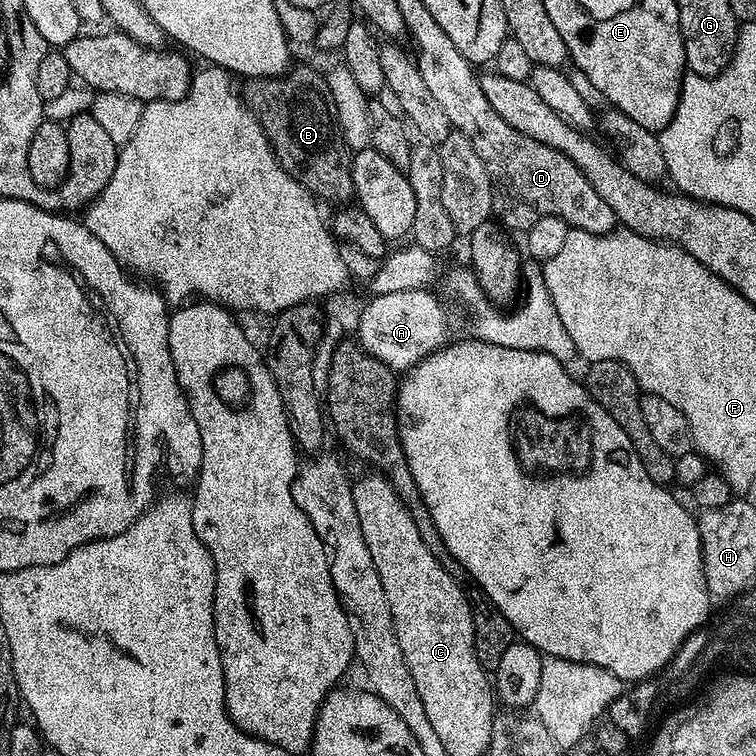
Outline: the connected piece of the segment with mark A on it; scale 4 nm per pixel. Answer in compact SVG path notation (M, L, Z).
M428 288L398 290L395 294L372 296L363 305L360 321L354 331L359 344L393 372L407 372L431 352L437 352L453 339L449 305L437 296Z

